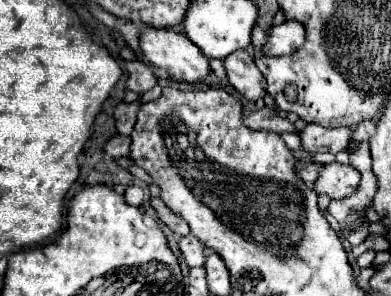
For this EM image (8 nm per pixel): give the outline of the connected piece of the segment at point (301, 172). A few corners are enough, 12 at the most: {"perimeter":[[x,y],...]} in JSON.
{"perimeter":[[320,164],[302,166],[296,176],[304,182],[314,182]]}

